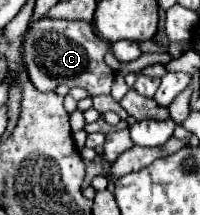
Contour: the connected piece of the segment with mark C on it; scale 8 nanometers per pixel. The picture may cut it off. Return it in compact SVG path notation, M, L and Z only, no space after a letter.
M38 19L32 21L26 39L24 39L24 61L26 61L26 71L34 87L42 93L54 91L58 85L66 83L68 87L84 87L92 97L100 93L110 93L110 87L114 83L114 71L104 63L104 55L110 51L110 43L102 41L94 31L88 21L62 21L62 19Z

